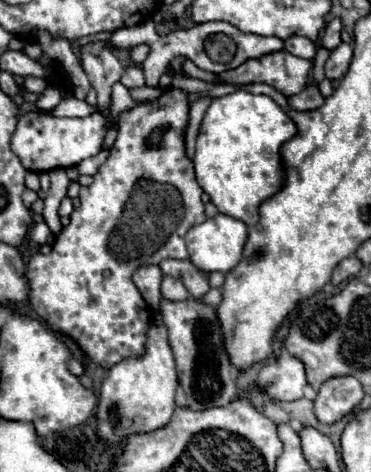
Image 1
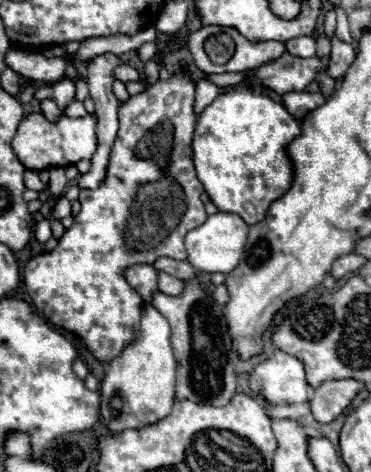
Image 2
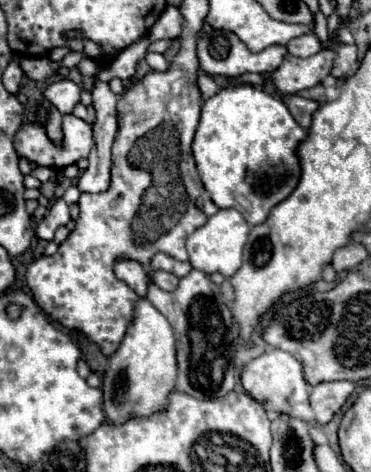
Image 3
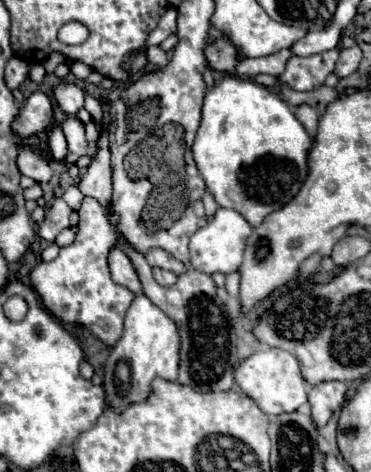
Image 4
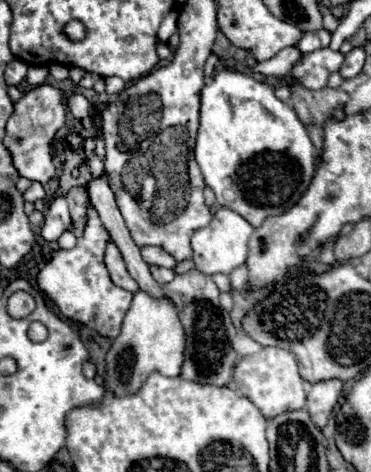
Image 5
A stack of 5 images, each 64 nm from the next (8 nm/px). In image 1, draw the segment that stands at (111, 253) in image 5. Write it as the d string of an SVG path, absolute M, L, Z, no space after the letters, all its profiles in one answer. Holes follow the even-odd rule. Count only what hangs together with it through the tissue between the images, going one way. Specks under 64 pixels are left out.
M140 266L132 274L132 282L140 290L142 298L152 310L160 308L160 282L162 282L162 272L158 266Z

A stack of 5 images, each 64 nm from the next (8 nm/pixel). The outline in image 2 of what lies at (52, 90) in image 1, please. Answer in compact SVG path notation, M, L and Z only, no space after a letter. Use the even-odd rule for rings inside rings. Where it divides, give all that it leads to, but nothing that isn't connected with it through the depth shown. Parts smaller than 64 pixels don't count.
M44 100L44 102L42 102L42 112L44 112L44 116L46 116L48 120L52 120L52 122L56 122L56 120L62 116L60 108L58 108L52 100Z

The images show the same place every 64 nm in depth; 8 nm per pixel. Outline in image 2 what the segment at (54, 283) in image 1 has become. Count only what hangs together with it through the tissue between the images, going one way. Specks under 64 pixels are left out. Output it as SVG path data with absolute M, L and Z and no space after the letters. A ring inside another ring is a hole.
M180 62L178 70L168 80L156 80L146 84L146 90L130 96L118 108L120 130L112 146L106 180L96 190L80 190L82 210L76 216L72 228L64 232L58 246L52 252L38 254L24 268L24 284L36 310L52 324L78 334L92 354L110 362L122 348L138 336L142 298L132 290L124 278L124 270L134 264L154 264L156 258L168 256L186 260L184 236L204 224L208 218L200 200L204 188L196 176L192 162L192 134L196 126L194 112L194 80L186 62Z

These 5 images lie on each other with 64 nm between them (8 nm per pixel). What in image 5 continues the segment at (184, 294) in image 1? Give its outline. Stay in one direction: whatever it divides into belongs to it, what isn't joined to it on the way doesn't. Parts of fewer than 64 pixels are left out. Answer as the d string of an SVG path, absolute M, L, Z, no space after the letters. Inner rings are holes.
M150 266L150 272L154 276L156 282L160 284L166 284L166 282L172 282L174 280L174 272L168 270L168 268L160 268L160 266Z

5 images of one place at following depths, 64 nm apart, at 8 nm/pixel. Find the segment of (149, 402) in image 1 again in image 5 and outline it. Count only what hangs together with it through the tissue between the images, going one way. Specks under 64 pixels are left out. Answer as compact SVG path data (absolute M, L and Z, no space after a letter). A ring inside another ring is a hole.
M138 290L132 306L124 316L122 330L106 354L106 386L116 396L128 396L140 390L148 374L158 370L164 376L178 376L184 364L184 326L180 324L176 304L170 298L152 298L148 292Z

